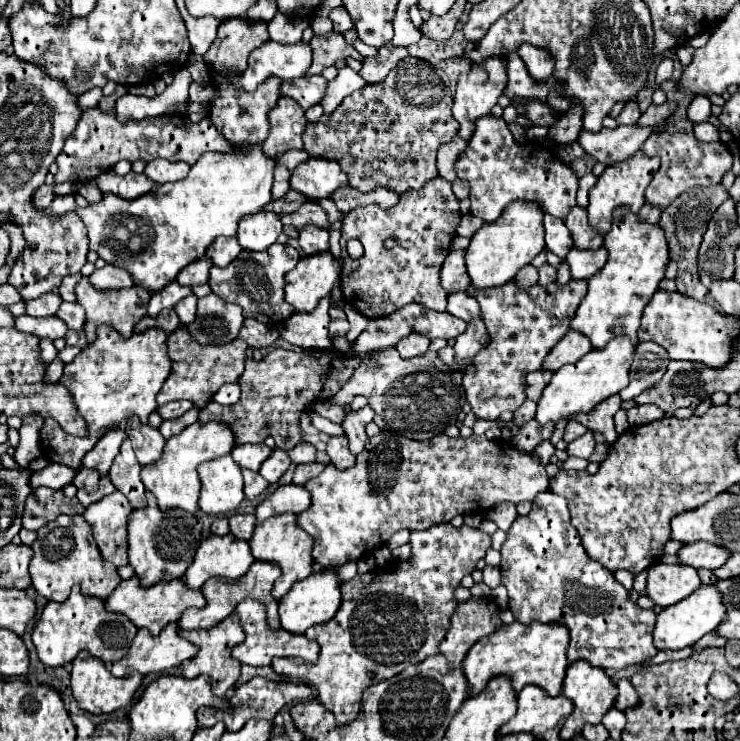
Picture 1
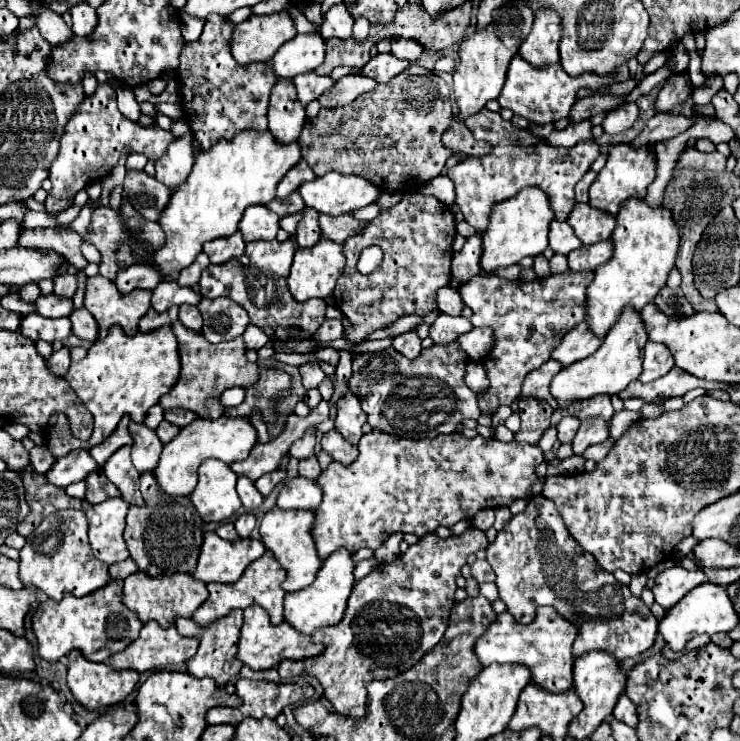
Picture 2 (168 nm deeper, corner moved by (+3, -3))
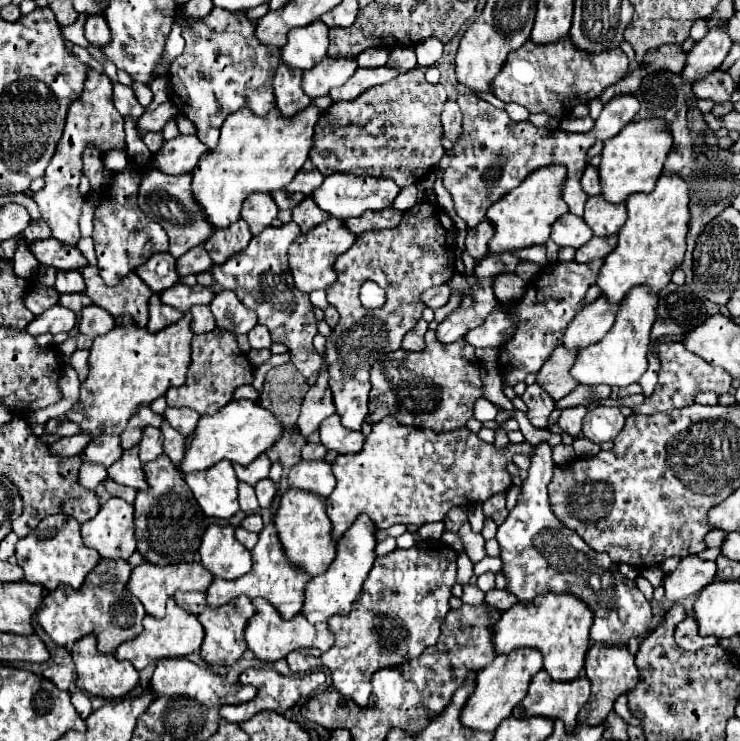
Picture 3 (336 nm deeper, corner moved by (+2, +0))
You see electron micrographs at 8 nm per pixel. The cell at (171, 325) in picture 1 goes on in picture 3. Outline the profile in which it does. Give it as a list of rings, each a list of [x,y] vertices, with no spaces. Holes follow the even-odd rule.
[[[152,294],[152,298],[150,298],[150,322],[148,322],[150,332],[162,330],[162,328],[178,322],[182,316],[184,314],[180,310],[172,310],[170,306],[162,304],[158,294]]]

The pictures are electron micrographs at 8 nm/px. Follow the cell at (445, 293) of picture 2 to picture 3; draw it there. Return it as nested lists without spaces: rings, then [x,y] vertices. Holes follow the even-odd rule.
[[[448,284],[432,286],[430,290],[426,290],[426,292],[422,294],[422,302],[424,302],[428,308],[432,308],[432,310],[446,306],[446,304],[448,304],[448,298],[450,298],[450,288],[448,288]]]

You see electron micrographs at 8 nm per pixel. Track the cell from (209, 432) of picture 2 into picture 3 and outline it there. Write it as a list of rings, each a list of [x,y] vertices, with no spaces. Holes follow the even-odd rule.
[[[232,400],[216,414],[200,418],[194,434],[186,440],[186,456],[180,464],[180,470],[184,474],[208,470],[220,460],[230,460],[246,466],[250,460],[270,450],[282,438],[282,432],[282,424],[278,422],[278,418],[274,418],[274,414],[270,414],[270,410],[252,400]]]

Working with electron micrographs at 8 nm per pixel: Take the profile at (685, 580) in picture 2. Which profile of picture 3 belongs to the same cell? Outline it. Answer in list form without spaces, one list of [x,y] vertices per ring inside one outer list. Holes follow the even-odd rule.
[[[686,556],[678,564],[678,568],[664,576],[664,588],[666,598],[672,602],[680,602],[686,596],[698,594],[702,588],[706,588],[716,578],[716,562],[702,560],[698,556]]]

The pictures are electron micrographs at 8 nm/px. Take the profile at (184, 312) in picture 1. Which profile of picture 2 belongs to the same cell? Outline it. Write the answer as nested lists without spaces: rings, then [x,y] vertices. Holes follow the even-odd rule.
[[[181,305],[181,307],[179,307],[179,321],[181,321],[187,329],[193,329],[193,331],[199,331],[201,325],[203,325],[203,319],[201,319],[199,309],[193,307],[193,305]]]

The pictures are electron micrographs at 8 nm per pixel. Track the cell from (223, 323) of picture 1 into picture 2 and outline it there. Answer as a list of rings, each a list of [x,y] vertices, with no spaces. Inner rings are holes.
[[[203,297],[197,309],[203,315],[201,335],[209,343],[221,343],[221,341],[235,339],[243,335],[245,327],[249,325],[247,311],[235,301],[231,301],[229,297],[219,297],[219,299]]]

